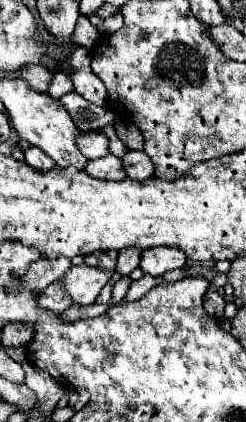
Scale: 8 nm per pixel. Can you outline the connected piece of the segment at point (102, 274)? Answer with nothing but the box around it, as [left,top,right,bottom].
[61,264,113,304]

